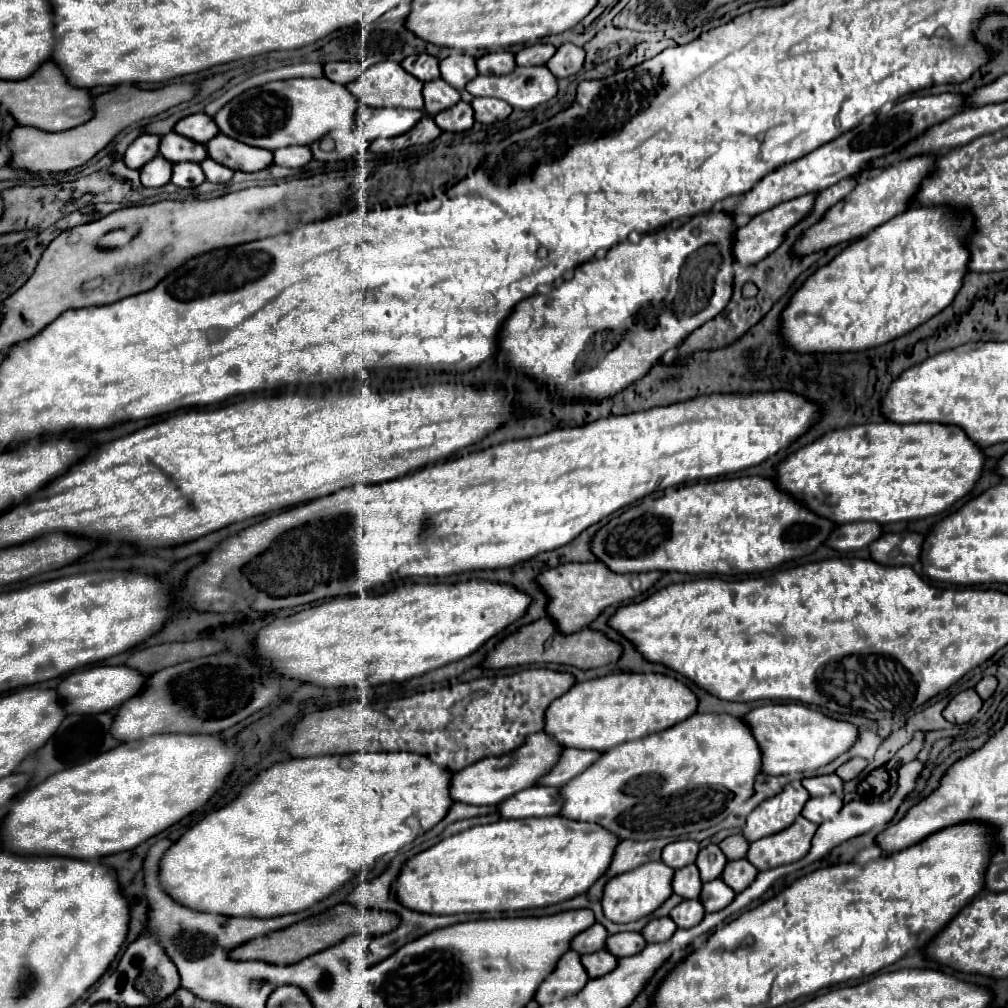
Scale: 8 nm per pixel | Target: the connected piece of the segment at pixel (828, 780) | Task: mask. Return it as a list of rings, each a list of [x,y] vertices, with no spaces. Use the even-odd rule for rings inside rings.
[[[836,774],[830,776],[816,776],[802,780],[804,788],[810,792],[810,796],[824,796],[824,794],[842,794],[842,778]]]

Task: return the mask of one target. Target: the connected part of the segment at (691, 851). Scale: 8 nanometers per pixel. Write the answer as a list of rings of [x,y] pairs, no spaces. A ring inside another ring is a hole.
[[[678,840],[662,850],[662,862],[674,870],[690,866],[696,862],[700,844],[696,840]]]

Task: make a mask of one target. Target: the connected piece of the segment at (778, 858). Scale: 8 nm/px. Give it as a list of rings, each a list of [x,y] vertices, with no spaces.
[[[800,816],[792,826],[788,826],[788,830],[752,842],[746,858],[760,872],[796,862],[808,854],[816,828],[814,822]]]

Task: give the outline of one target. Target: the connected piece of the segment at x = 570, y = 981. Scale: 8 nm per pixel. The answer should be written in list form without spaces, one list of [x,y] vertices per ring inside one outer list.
[[[568,950],[564,958],[558,962],[556,970],[542,982],[540,990],[536,992],[536,1000],[540,1004],[552,1004],[566,996],[578,994],[586,982],[590,980],[584,964],[580,962],[580,954]]]

